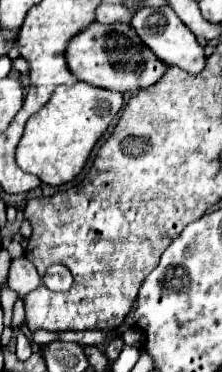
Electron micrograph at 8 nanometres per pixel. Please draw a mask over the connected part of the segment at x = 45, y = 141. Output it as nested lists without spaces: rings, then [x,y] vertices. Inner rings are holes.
[[[77,81],[71,87],[57,87],[43,109],[27,121],[25,133],[17,145],[17,165],[49,185],[73,181],[81,173],[97,139],[107,131],[109,123],[119,113],[121,105],[121,93],[99,89],[83,81]]]

